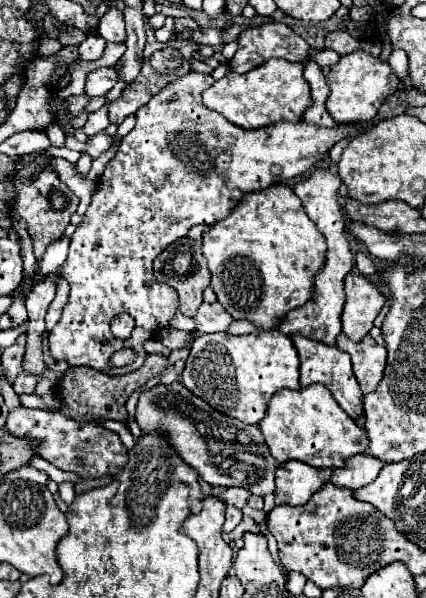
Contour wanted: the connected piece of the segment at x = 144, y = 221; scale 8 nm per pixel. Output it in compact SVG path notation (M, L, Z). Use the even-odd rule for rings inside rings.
M188 72L186 76L170 82L160 94L156 94L146 106L136 112L136 126L120 142L116 156L108 162L104 174L98 182L98 192L94 192L92 202L84 214L82 224L76 228L70 240L70 254L58 274L70 284L70 300L64 306L62 318L50 330L48 350L54 360L66 360L70 366L92 366L110 376L122 376L138 370L146 360L144 342L160 334L162 328L170 324L170 318L178 312L178 294L170 286L160 284L152 274L154 258L174 240L186 236L196 224L214 224L230 214L236 202L254 190L264 190L288 178L302 176L312 166L316 166L328 150L342 138L358 134L358 126L338 126L336 130L318 128L312 124L270 124L266 128L246 132L246 138L218 136L216 132L200 132L200 120L192 120L190 114L200 114L200 94L214 84L210 74ZM126 312L134 318L136 328L128 340L118 340L110 332L110 322L116 314ZM122 348L134 348L136 360L124 368L112 368L108 358L112 352Z

